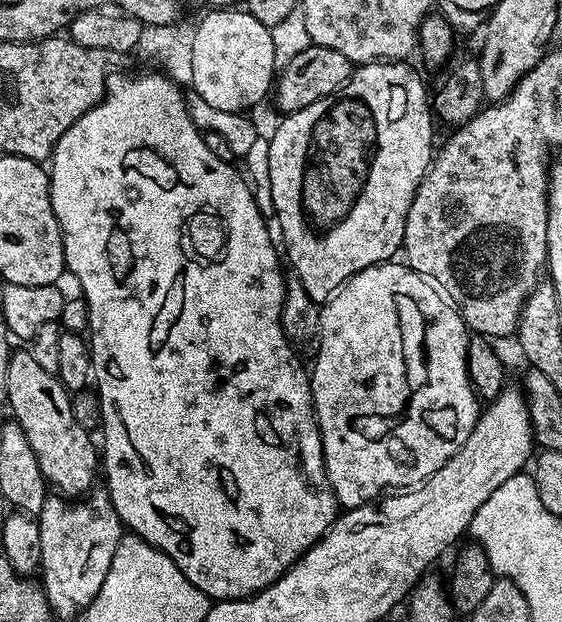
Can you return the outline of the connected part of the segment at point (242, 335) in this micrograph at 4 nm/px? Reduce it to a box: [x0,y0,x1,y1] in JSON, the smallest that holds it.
[49,71,341,602]

